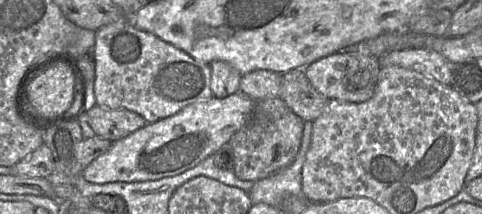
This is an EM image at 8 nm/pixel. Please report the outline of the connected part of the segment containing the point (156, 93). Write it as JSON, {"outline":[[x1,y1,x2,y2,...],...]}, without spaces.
{"outline":[[131,20,107,24,95,31,94,44,96,105,104,109,128,109,140,114,148,123,175,115,186,106,213,97,209,64,195,59,187,52,158,36,137,29]]}

